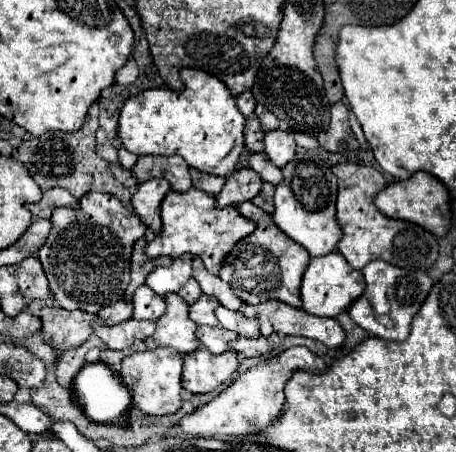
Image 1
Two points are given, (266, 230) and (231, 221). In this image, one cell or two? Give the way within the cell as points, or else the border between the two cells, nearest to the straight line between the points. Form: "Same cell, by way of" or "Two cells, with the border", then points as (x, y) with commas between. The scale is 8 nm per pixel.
Two cells, with the border (218, 275), (224, 259), (228, 257), (233, 246), (241, 238), (249, 236), (256, 228), (253, 220), (249, 220), (239, 214), (238, 205)

